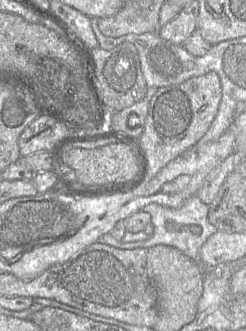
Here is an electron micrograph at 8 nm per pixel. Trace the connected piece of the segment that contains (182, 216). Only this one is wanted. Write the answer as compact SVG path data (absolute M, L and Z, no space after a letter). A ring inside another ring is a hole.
M191 196L179 208L165 207L156 203L146 205L143 210L151 215L151 222L154 225L154 233L144 241L121 242L116 240L110 233L104 234L98 242L124 250L135 248L150 248L156 245L167 245L183 252L189 258L200 262L200 249L206 240L216 233L218 229L208 219L209 206L203 203L197 196ZM168 221L174 221L181 226L181 229L170 232L166 229Z

